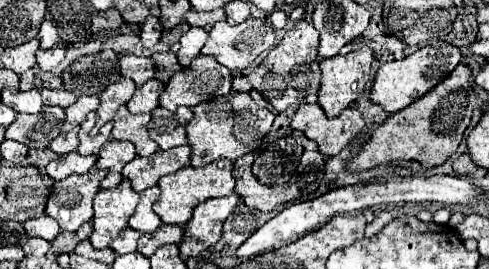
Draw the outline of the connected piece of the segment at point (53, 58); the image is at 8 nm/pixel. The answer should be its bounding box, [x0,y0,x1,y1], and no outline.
[35,46,65,72]

